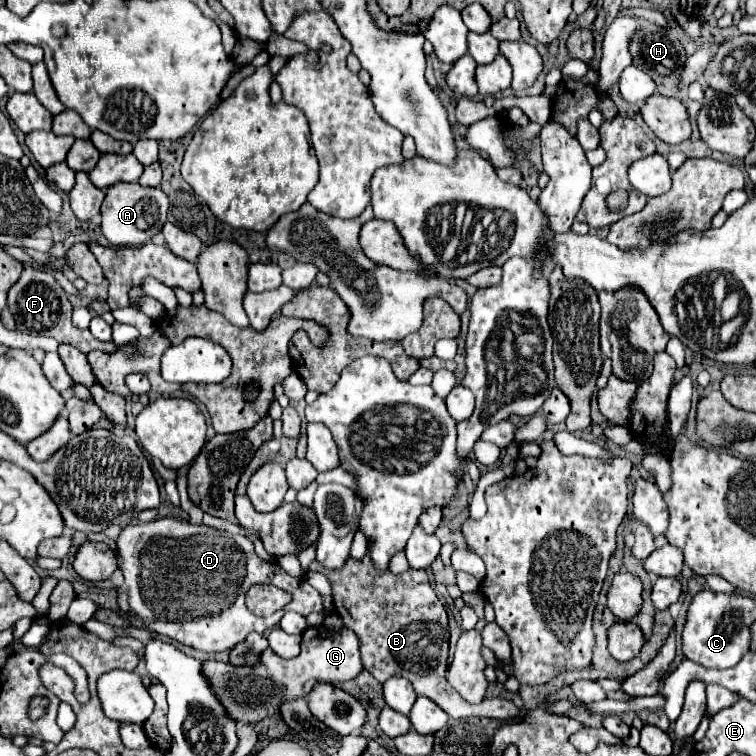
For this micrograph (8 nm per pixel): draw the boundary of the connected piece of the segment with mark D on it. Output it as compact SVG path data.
M156 518L148 524L126 526L116 544L118 556L122 558L120 570L124 574L124 584L118 588L120 610L140 616L148 630L208 654L230 650L250 632L264 634L280 622L282 614L262 618L246 606L248 588L268 584L272 576L274 586L294 596L290 610L308 616L324 608L320 592L312 588L306 578L290 576L276 560L262 560L252 540L244 536L232 536L180 518Z

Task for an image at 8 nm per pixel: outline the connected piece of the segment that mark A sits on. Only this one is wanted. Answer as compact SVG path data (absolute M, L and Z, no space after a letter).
M138 182L112 184L102 202L102 234L112 246L140 246L162 230L168 214L168 196L160 188L142 188Z

